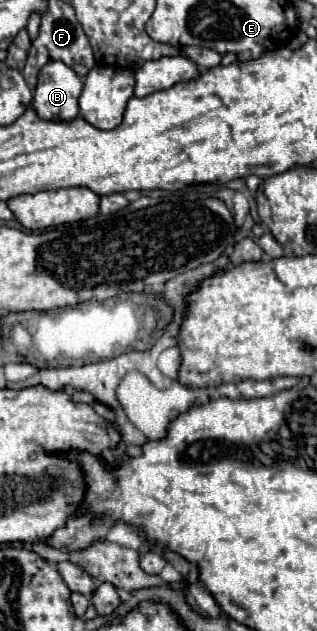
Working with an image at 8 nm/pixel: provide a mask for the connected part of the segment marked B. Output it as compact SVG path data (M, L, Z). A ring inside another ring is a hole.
M49 62L39 72L33 96L33 110L43 120L73 120L79 116L81 78L63 62Z

